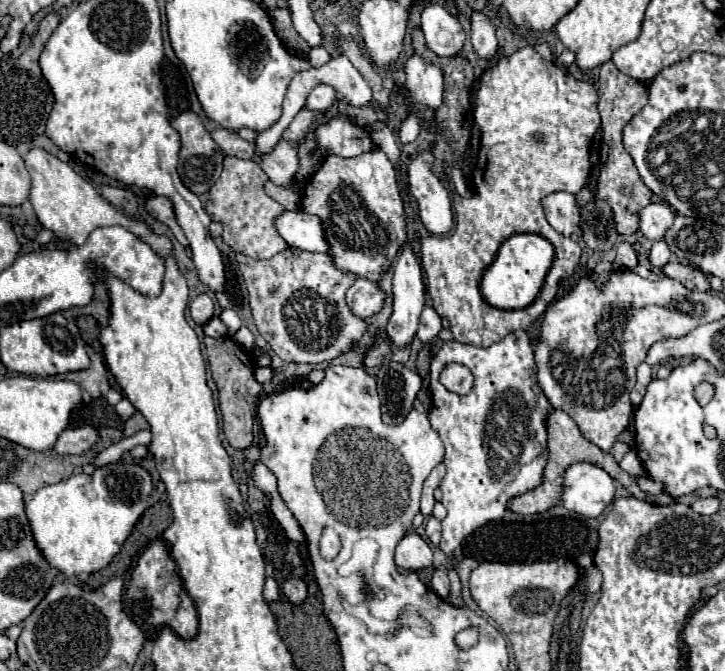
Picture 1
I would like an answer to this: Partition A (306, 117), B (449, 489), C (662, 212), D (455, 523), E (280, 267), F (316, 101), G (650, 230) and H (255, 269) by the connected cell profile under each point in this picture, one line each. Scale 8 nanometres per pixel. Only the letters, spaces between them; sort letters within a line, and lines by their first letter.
A
B D
C G
E H
F

